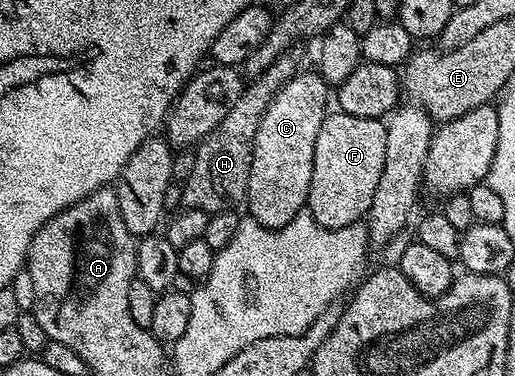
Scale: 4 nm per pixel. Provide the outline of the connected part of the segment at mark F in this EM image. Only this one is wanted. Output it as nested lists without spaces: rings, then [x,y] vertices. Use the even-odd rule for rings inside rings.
[[[341,111],[331,112],[316,135],[316,155],[312,163],[312,183],[306,200],[308,211],[320,223],[320,227],[339,229],[357,225],[369,214],[372,195],[380,184],[380,173],[384,171],[384,139],[386,126],[376,117],[357,117]]]

